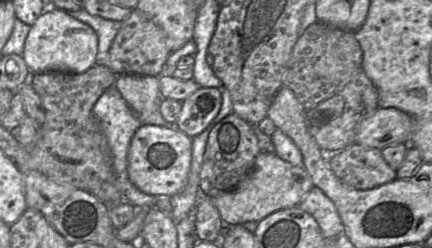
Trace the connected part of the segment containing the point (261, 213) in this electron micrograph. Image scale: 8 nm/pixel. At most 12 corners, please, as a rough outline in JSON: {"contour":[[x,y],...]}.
{"contour":[[261,152],[234,189],[211,199],[223,223],[299,205],[304,167]]}

